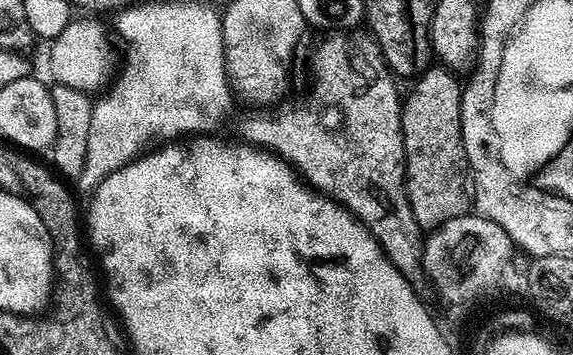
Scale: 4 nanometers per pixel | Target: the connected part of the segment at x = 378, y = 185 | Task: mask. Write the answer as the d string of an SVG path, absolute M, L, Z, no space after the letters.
M359 32L347 33L351 34L335 34L332 38L325 39L315 50L316 107L307 106L304 110L287 110L284 114L277 115L276 118L255 118L247 126L246 141L256 147L269 150L273 154L278 154L284 162L290 162L295 167L308 186L326 194L340 206L346 206L362 222L363 227L379 241L379 247L385 252L385 256L391 261L393 268L397 268L397 272L401 272L401 276L405 276L405 280L409 280L409 284L415 291L423 292L423 289L428 289L429 286L427 273L423 267L425 232L417 224L417 220L413 216L413 208L409 208L409 200L407 199L405 185L407 180L407 153L403 147L403 129L401 128L401 93L399 94L398 88L395 87L396 79L387 69L387 62L383 59L383 53L379 51L379 44L374 37L367 32L364 32L364 34L355 34Z

